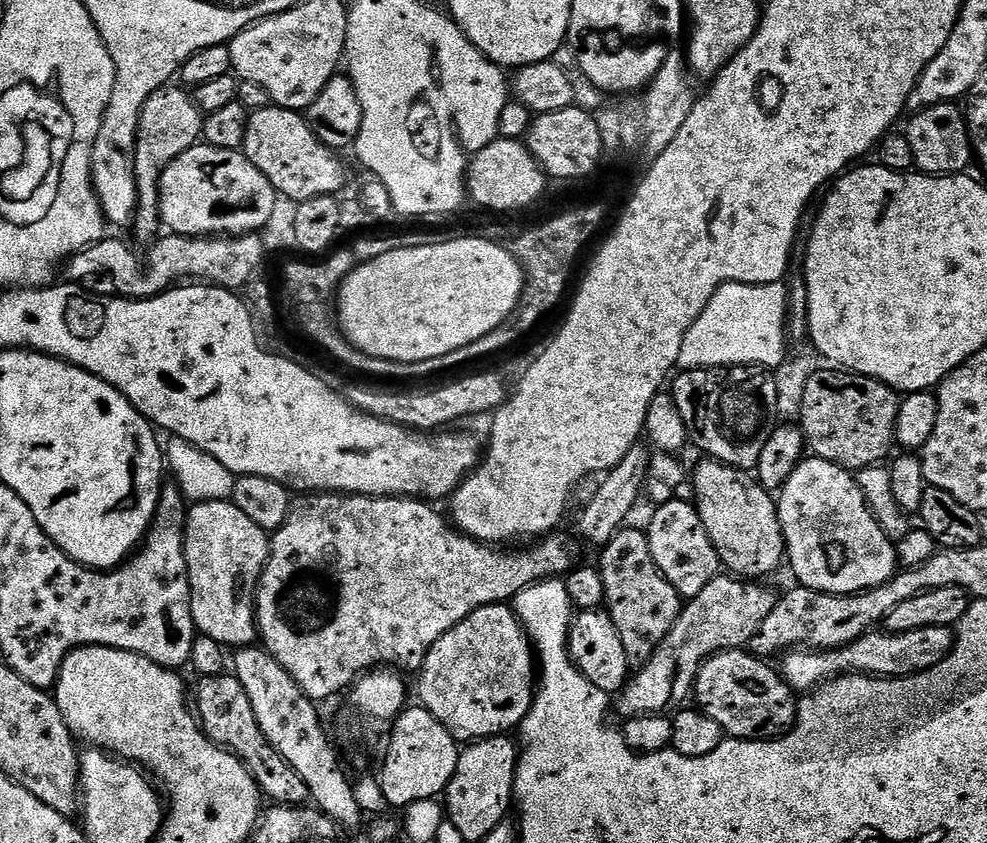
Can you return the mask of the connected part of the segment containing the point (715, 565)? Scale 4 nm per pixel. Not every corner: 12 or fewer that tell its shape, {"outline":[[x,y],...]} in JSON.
{"outline":[[675,498],[646,525],[656,568],[682,598],[722,565],[695,503]]}

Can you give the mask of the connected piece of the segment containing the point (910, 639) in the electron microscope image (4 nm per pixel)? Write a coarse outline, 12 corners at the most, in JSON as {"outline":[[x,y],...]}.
{"outline":[[946,624],[873,630],[841,648],[789,650],[778,671],[807,694],[841,674],[913,676],[956,645]]}

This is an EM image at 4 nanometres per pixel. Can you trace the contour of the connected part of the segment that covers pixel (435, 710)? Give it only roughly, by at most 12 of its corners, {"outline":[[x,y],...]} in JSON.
{"outline":[[507,603],[434,642],[424,709],[457,741],[519,729],[538,660]]}

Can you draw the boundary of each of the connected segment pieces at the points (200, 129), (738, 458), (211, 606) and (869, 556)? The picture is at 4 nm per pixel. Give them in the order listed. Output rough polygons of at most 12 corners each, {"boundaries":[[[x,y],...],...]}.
{"boundaries":[[[183,87],[146,98],[130,231],[162,232],[160,179],[201,143],[205,113]],[[759,366],[670,384],[689,441],[751,473],[780,392]],[[231,500],[192,504],[192,617],[225,649],[255,645],[269,533]],[[801,460],[778,493],[786,564],[849,596],[896,575],[855,475]]]}

